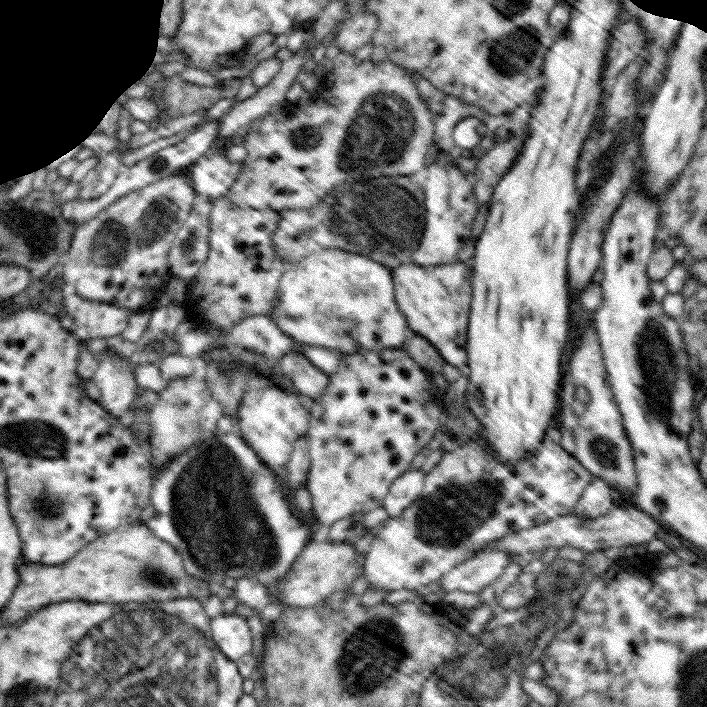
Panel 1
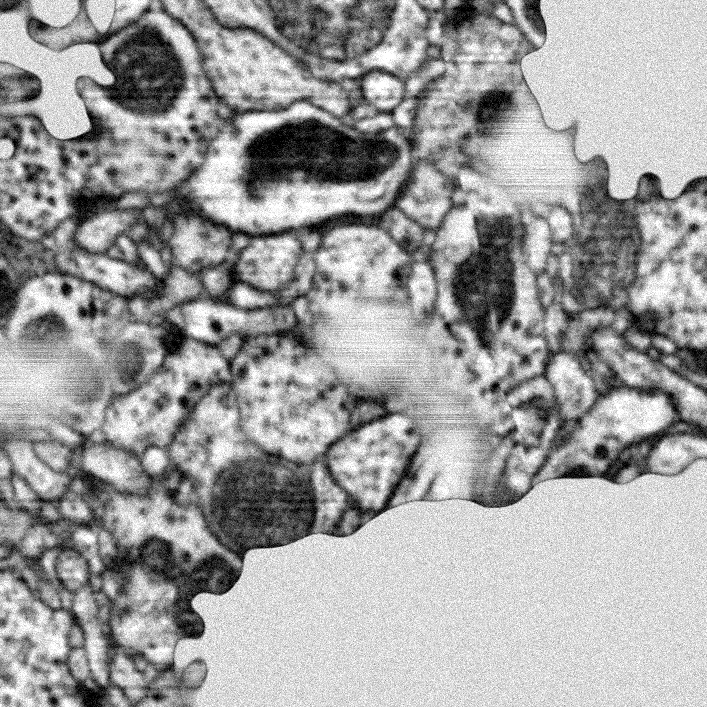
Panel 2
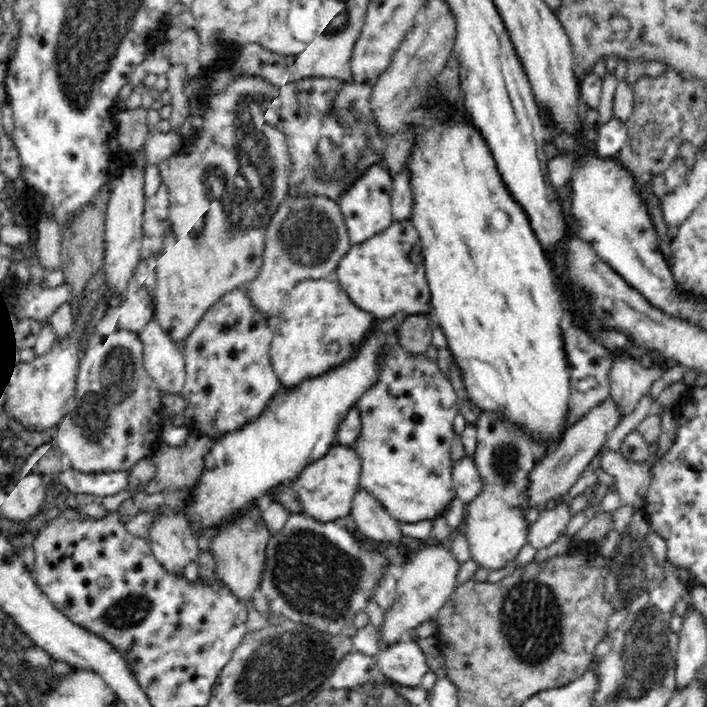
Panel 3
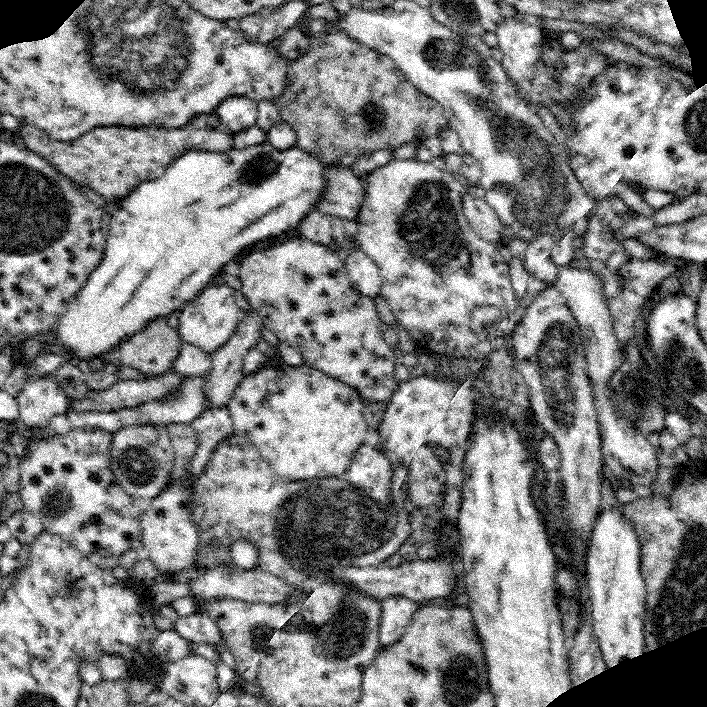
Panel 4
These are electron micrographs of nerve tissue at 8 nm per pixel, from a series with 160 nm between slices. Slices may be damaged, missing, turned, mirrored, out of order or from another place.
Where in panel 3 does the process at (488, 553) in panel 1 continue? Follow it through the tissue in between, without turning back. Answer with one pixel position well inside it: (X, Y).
(551, 524)

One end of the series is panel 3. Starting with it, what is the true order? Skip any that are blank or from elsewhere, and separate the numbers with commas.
3, 1, 2, 4

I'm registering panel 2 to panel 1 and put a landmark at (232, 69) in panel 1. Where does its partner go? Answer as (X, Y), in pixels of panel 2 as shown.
(35, 550)

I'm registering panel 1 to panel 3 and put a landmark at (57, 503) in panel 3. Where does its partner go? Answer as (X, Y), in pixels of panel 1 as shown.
(34, 315)

